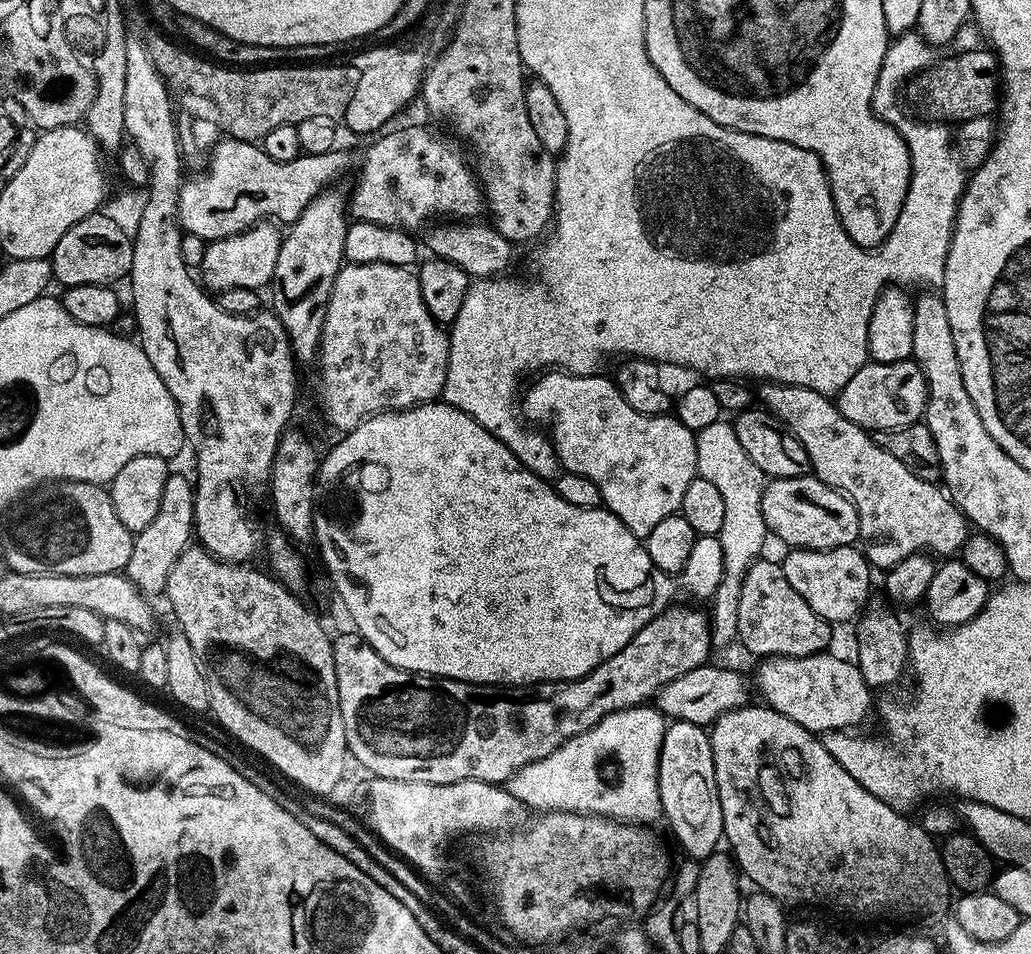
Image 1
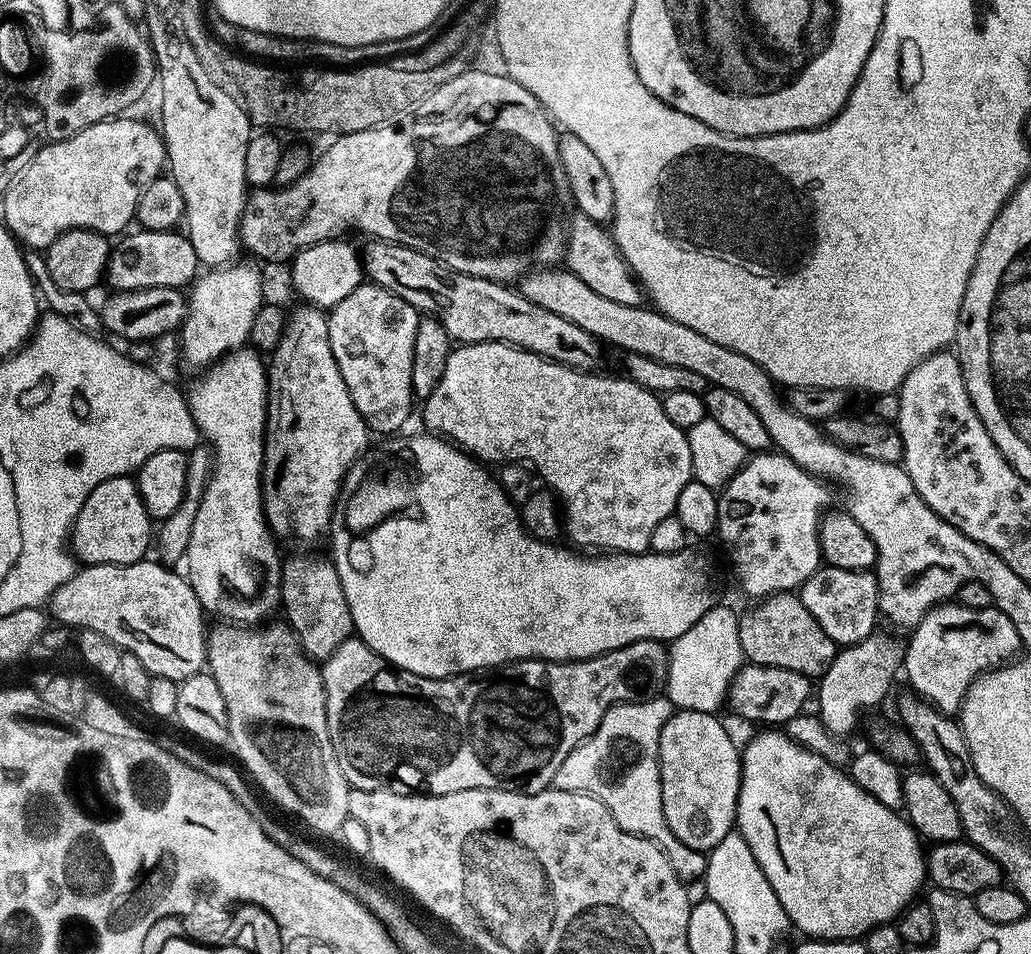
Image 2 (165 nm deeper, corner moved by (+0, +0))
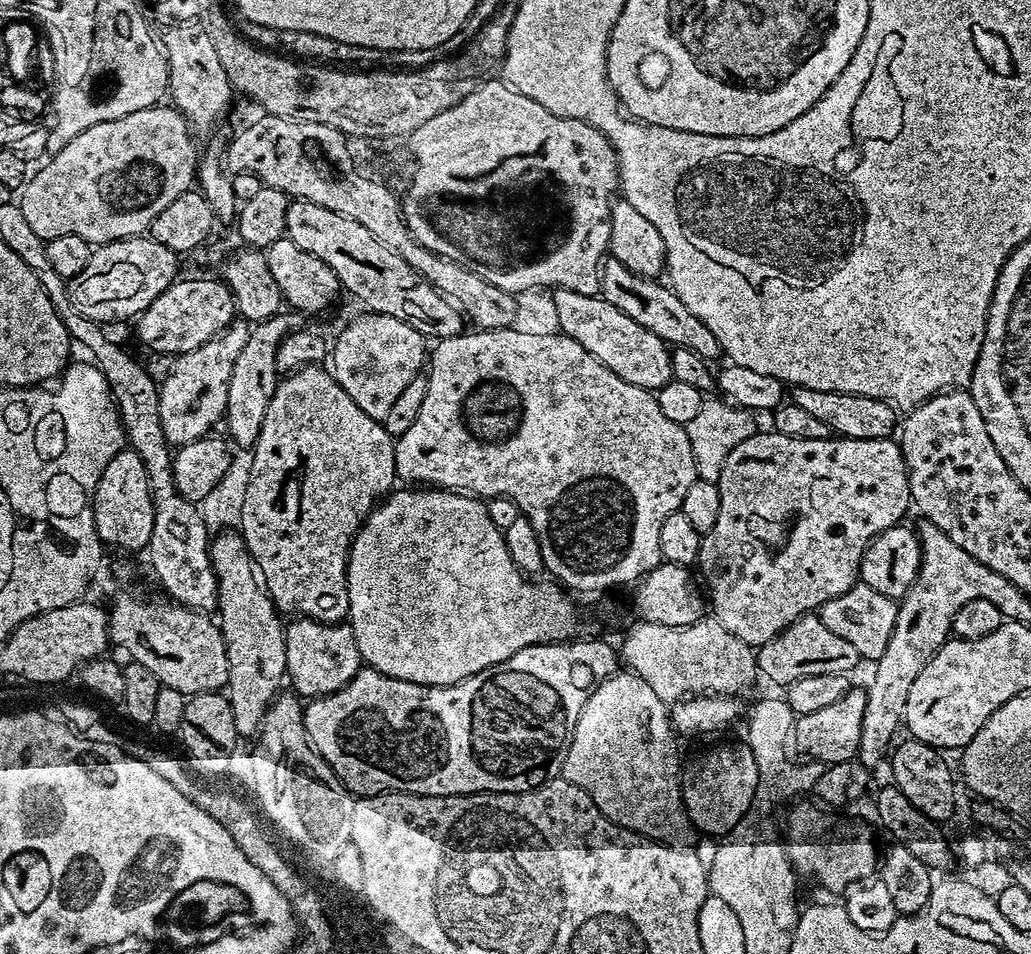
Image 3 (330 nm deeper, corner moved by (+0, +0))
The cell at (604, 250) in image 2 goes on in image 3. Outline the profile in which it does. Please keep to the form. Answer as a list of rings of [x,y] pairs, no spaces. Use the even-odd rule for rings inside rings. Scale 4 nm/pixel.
[[[611,258],[605,259],[600,265],[599,295],[610,302],[610,306],[618,306],[626,318],[634,318],[638,326],[646,326],[650,334],[658,334],[658,338],[662,338],[672,348],[689,348],[704,360],[715,361],[715,356],[721,355],[718,338],[714,338],[714,334],[682,303],[682,298],[678,298],[678,294],[667,283],[656,283],[660,282],[634,274],[626,270],[622,262]]]

